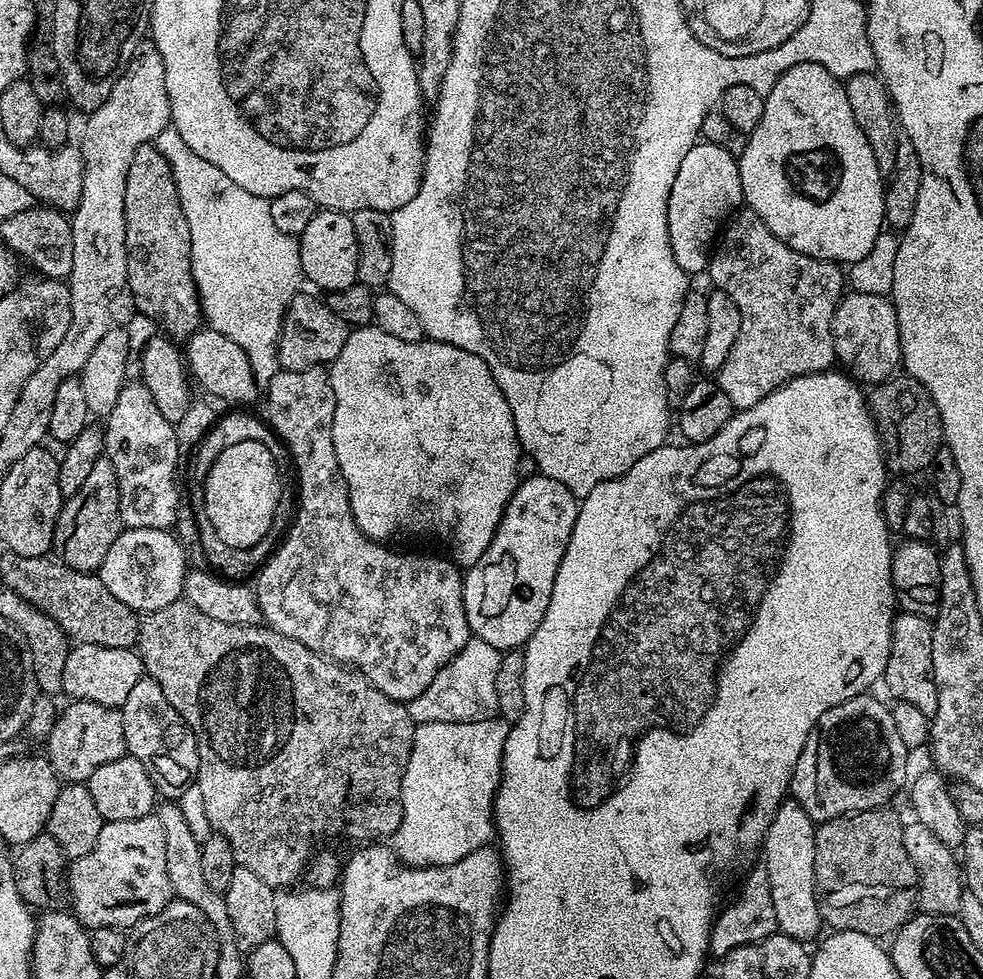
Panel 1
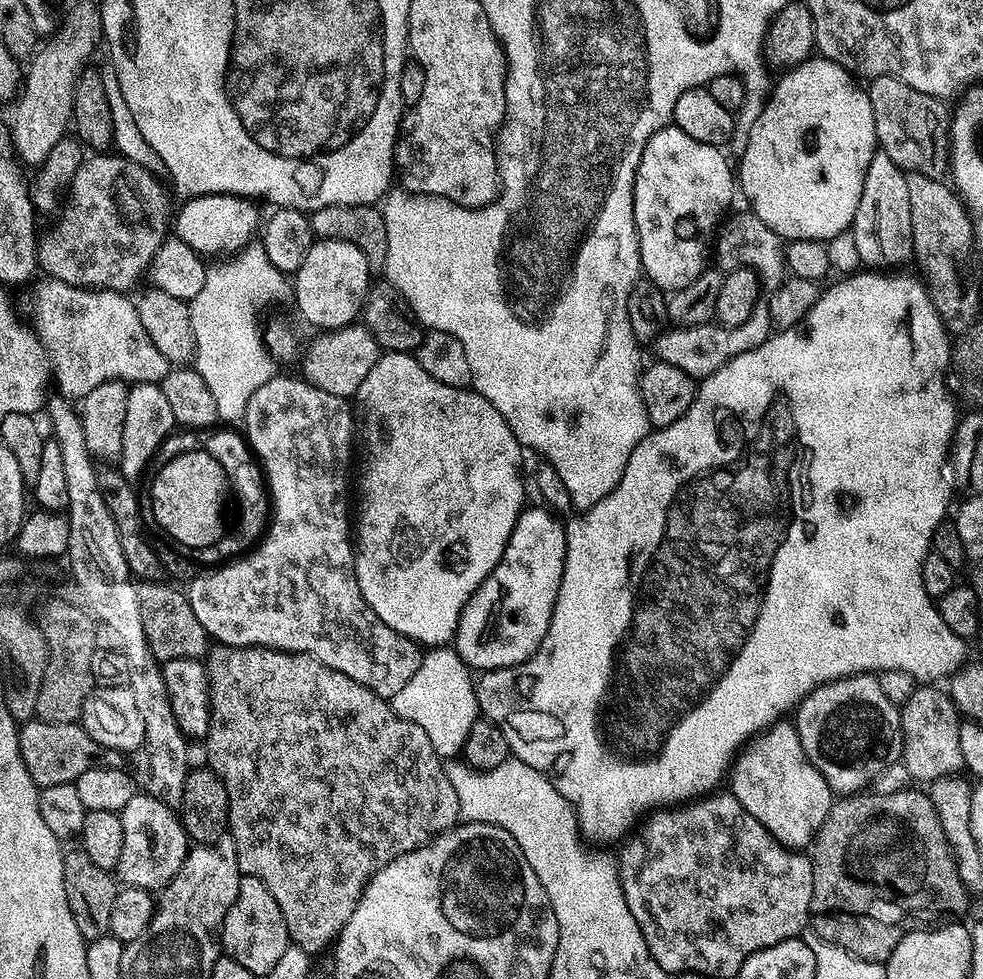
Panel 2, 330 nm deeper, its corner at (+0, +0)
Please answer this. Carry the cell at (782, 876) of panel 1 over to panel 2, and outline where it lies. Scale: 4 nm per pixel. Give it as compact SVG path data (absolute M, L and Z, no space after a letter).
M777 722L752 737L730 765L730 791L778 842L793 850L811 845L834 803L831 786L806 758L795 723Z

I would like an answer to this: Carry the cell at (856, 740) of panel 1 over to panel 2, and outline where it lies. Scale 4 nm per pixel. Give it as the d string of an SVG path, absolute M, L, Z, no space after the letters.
M872 674L844 676L841 678L841 680L832 680L828 684L819 684L809 696L805 696L804 699L800 701L794 712L794 723L796 725L796 733L798 734L798 738L802 742L802 750L806 750L806 758L822 774L822 778L826 778L826 782L831 786L833 793L836 794L859 793L871 783L873 777L882 771L886 765L897 763L902 756L899 707L892 704L890 702L890 698L886 698L886 694L882 694L882 686L880 685L880 681L875 675Z

